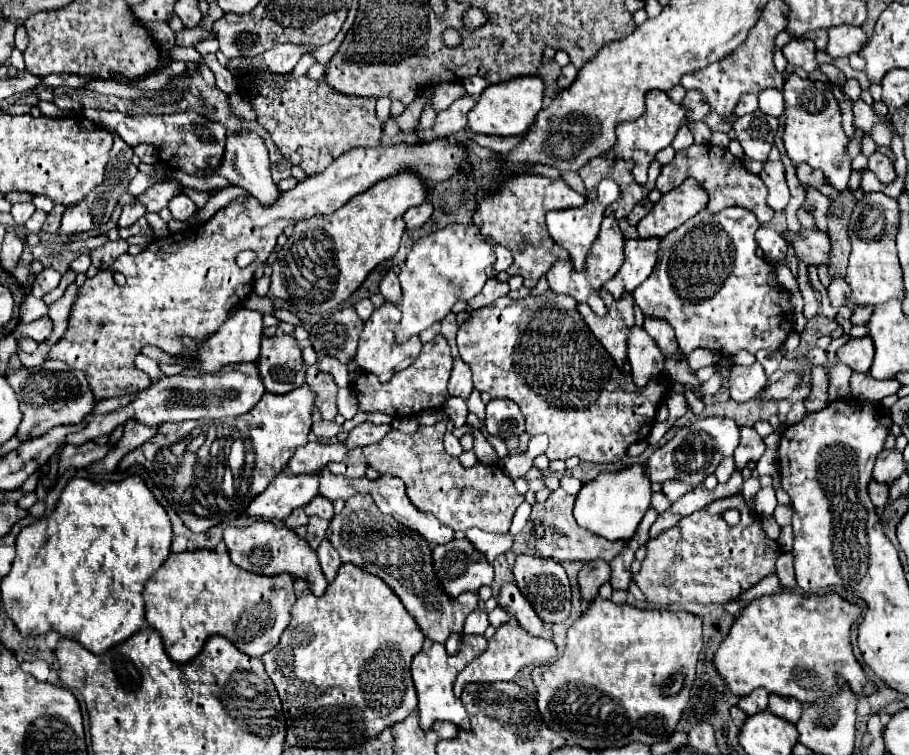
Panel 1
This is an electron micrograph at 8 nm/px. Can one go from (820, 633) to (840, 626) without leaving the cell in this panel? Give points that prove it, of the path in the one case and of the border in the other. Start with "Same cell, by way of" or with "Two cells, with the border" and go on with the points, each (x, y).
Same cell, by way of (830, 627)

